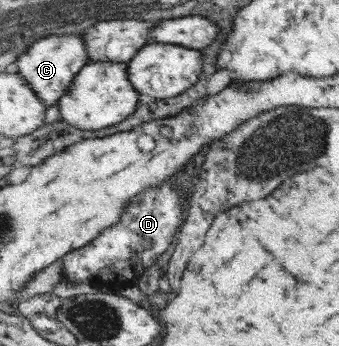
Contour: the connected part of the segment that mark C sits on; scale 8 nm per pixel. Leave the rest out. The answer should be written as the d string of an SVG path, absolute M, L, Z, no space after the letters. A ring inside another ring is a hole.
M52 37L39 40L16 62L18 73L34 88L38 97L48 106L55 106L67 94L70 84L81 69L91 62L86 44L79 37Z

